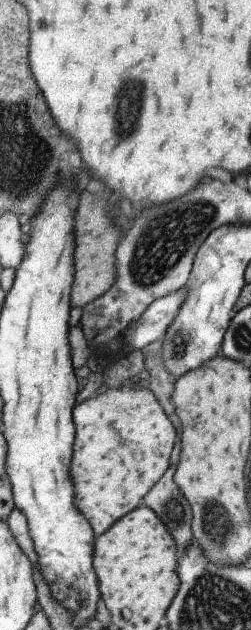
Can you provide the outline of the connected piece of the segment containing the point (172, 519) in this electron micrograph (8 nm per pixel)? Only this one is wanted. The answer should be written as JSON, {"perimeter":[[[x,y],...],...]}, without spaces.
{"perimeter":[[[169,467],[163,473],[159,483],[155,483],[143,497],[143,505],[161,519],[161,523],[175,541],[179,557],[192,541],[193,534],[190,528],[192,513],[187,499],[179,493],[177,485],[173,483],[171,475],[174,471],[175,467]]]}

